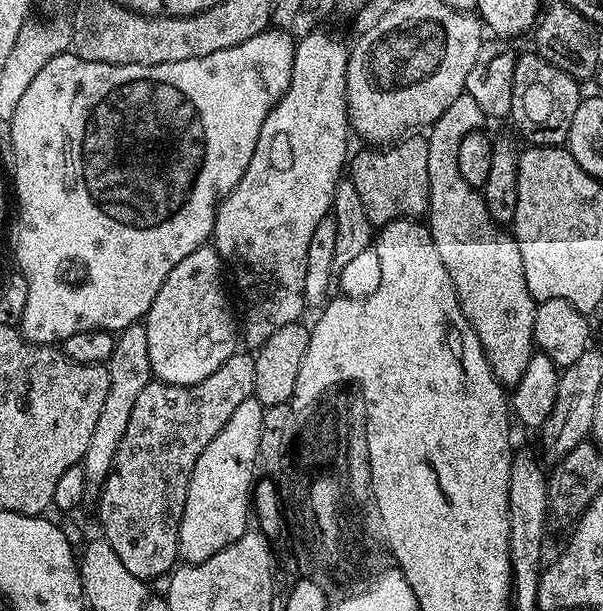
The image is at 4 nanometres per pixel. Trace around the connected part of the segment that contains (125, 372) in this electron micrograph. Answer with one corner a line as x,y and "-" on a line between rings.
145,324
129,325
115,336
112,355
105,367
108,371
108,396
104,398
104,407
100,407
96,427
92,430
92,440
88,443
88,451
84,451
80,462
86,476
86,484
90,487
101,487
105,483
108,471
116,459
120,439
124,439
124,431
128,428
128,418
132,415
136,398
152,380
152,363
148,357
148,331

